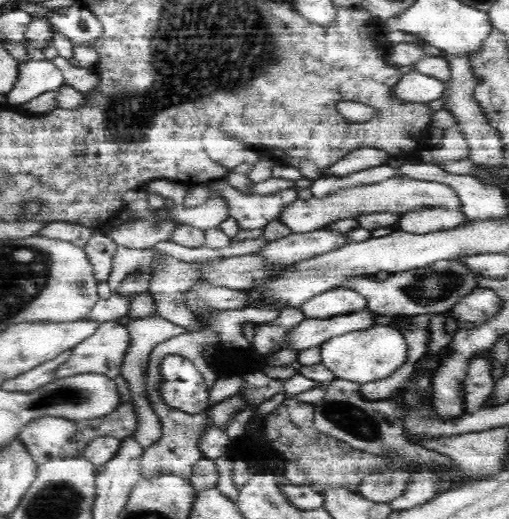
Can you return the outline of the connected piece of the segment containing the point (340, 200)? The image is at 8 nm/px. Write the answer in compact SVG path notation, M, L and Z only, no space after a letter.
M391 177L379 183L362 185L362 187L350 188L339 191L337 194L322 199L300 200L290 203L280 213L279 220L293 233L307 233L320 229L327 224L339 221L339 219L355 218L368 213L389 211L391 213L405 213L417 207L442 207L457 211L461 208L458 194L444 183L438 181L425 181L424 179L411 179L410 177Z

